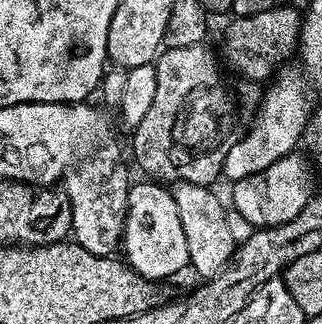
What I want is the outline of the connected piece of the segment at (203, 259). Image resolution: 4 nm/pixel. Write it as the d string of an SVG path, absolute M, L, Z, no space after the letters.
M177 181L171 186L174 207L178 207L178 220L186 237L186 251L191 272L196 272L200 279L211 279L224 269L238 248L227 230L229 210L212 194L207 185L195 185L185 181Z

